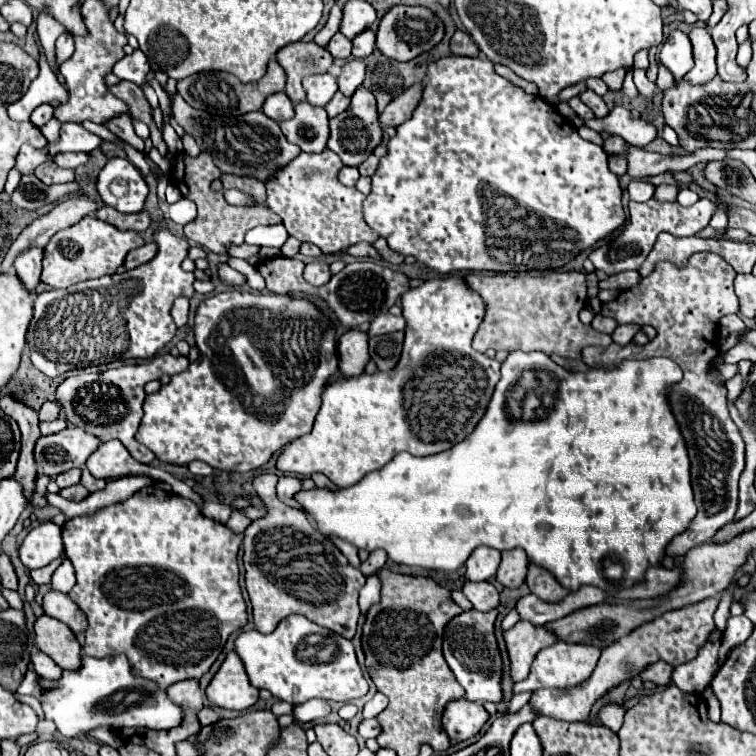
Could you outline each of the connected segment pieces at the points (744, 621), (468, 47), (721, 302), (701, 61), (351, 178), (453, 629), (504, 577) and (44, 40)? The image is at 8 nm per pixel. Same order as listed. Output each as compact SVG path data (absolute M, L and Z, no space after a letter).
M745 615L729 617L727 629L725 629L723 639L721 639L721 649L719 649L719 655L723 655L723 661L727 659L727 655L733 647L737 647L749 639L749 635L753 633L753 627L755 625Z
M457 29L451 37L451 53L465 57L479 57L479 47L471 41L471 37L465 31Z
M695 253L683 269L671 263L659 263L639 287L624 290L617 297L619 301L603 303L599 311L601 315L613 317L619 325L653 325L657 337L643 347L635 345L635 351L627 347L625 357L609 353L601 357L605 361L585 361L589 367L613 369L623 363L623 359L667 357L683 369L683 379L667 389L667 399L691 459L691 485L699 513L687 531L669 543L667 555L685 555L691 547L707 543L723 525L733 521L737 511L737 483L745 469L745 441L739 427L729 417L727 389L717 383L709 371L719 355L719 319L729 313L739 313L739 303L733 293L735 275L733 267L715 253Z
M693 27L689 33L691 45L693 45L693 57L695 57L695 67L685 75L685 79L691 85L705 85L715 77L715 45L705 27Z
M343 167L343 169L339 171L339 181L341 181L343 185L347 185L347 187L353 187L353 185L357 183L357 179L359 179L357 167Z
M469 609L469 611L463 611L461 615L453 617L445 625L445 633L443 633L445 661L447 661L449 669L453 671L455 679L465 689L465 697L469 701L475 701L475 703L483 703L483 701L497 703L503 699L501 685L499 685L499 681L501 681L501 657L499 657L495 633L493 633L495 617L497 617L497 609L485 611L485 613L477 611L477 609Z
M523 549L503 551L501 557L503 557L503 559L501 559L501 565L499 565L499 571L497 571L495 579L497 579L503 587L517 589L517 587L525 581L529 559L527 559L527 555L523 553Z
M39 13L39 19L37 19L37 33L39 33L39 39L41 39L41 45L45 49L45 55L47 55L47 61L51 65L51 69L56 74L55 64L55 41L57 37L63 33L63 25L59 25L49 13Z

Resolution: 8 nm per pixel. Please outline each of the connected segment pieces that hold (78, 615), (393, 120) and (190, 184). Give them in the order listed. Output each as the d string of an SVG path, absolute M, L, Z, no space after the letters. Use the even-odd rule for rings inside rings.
M49 591L43 597L43 611L51 615L53 619L63 621L65 625L71 627L75 635L87 631L87 619L85 613L69 599L69 595L59 593L59 591Z
M423 83L411 85L411 89L405 89L399 97L395 97L395 101L391 101L385 111L379 115L379 123L391 125L391 127L399 127L401 123L405 123L407 119L411 119L413 109L417 107L419 99L421 99L421 91L423 91Z
M179 153L171 165L171 171L169 171L169 177L171 177L171 183L175 185L177 183L177 189L183 193L183 197L191 199L195 205L197 205L197 219L189 225L185 225L185 237L189 241L195 241L197 245L209 249L211 253L217 253L217 255L227 255L227 249L231 245L241 245L243 243L243 237L249 229L257 227L257 225L275 225L279 223L279 215L271 213L271 209L267 209L267 203L265 203L265 185L257 179L251 179L251 177L237 177L237 175L223 175L209 153L201 153L199 157L187 157L185 153ZM213 179L221 179L223 185L231 185L233 189L239 189L243 193L247 193L251 199L253 199L253 205L243 205L243 207L235 207L235 205L229 205L223 197L223 193L215 193L211 191L209 183Z

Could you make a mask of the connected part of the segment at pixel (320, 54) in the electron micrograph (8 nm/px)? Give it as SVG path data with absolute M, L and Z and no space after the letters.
M295 41L277 53L277 63L287 73L287 85L285 93L293 103L299 103L305 99L305 91L301 87L301 81L309 75L327 73L333 65L333 57L325 47L319 47L315 41Z

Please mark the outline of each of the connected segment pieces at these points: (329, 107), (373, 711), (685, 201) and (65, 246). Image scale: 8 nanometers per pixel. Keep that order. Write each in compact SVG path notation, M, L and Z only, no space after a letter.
M337 91L337 93L333 95L333 99L325 105L325 111L327 111L329 117L335 117L335 115L343 113L347 107L349 107L349 99L347 99L343 93Z
M375 693L373 699L365 703L363 717L377 717L385 707L387 707L387 697L383 693Z
M679 187L679 193L677 193L677 201L679 201L679 205L685 205L685 207L689 207L689 205L693 205L693 203L697 203L697 193L693 193L691 189L687 189L687 187Z
M87 215L83 217L83 221L77 221L75 225L61 229L49 239L43 251L43 283L55 289L67 289L75 283L81 283L93 277L113 275L123 265L125 255L131 249L141 245L143 245L143 239L135 231L119 231L109 223L103 223L97 217Z

